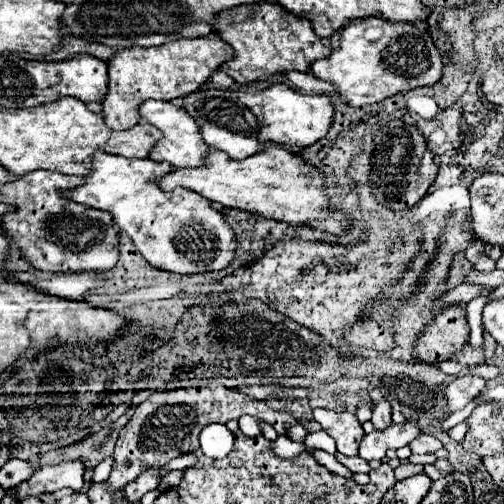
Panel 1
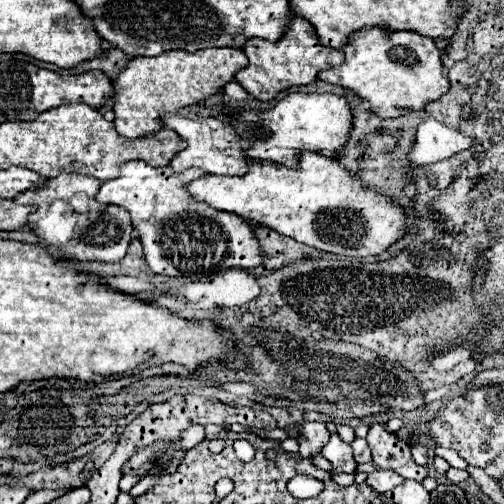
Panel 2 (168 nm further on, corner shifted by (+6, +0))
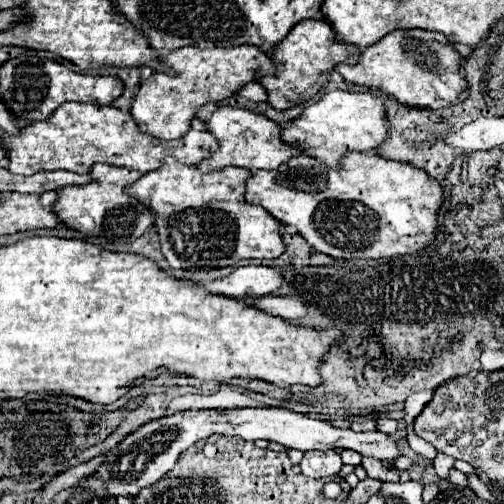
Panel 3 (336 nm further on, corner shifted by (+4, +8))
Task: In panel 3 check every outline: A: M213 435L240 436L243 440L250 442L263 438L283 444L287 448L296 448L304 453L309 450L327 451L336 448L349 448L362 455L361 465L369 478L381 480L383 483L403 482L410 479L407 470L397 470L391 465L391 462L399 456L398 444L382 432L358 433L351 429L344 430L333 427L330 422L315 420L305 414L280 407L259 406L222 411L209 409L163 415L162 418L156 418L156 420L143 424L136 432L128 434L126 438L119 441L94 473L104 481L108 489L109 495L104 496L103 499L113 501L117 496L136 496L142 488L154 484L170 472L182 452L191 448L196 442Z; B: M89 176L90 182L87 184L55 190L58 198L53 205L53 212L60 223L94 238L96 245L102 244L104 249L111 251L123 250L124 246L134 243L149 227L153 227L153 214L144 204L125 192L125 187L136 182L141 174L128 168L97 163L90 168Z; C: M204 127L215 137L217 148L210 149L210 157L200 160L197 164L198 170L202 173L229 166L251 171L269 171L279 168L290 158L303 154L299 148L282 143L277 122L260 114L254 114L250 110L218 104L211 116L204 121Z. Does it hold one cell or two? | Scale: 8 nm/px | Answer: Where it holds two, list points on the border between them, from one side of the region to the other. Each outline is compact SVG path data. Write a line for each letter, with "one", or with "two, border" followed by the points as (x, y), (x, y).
A: two, border (363, 457), (371, 456), (390, 463)
B: one
C: one

